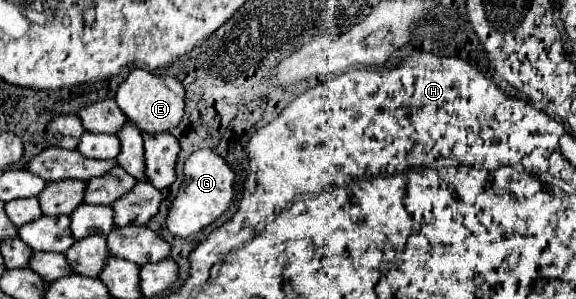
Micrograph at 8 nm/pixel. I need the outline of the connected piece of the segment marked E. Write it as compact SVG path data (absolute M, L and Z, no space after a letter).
M137 68L119 86L115 100L117 100L119 108L125 112L125 116L141 132L161 134L161 132L169 132L179 126L179 122L183 118L183 108L185 108L185 90L175 76L155 76L147 70Z

